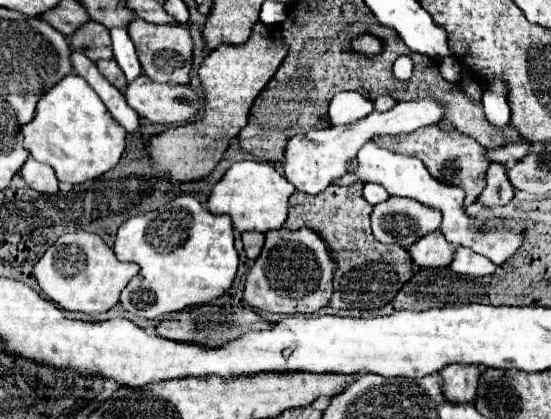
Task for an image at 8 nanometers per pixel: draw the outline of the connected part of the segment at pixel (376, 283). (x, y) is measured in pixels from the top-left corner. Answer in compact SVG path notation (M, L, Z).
M362 182L352 186L328 186L318 196L294 192L290 196L290 210L286 228L298 230L308 226L318 232L326 242L336 270L334 270L334 296L332 308L382 308L386 306L404 282L412 278L412 260L398 244L380 244L370 230L372 206L362 196Z

